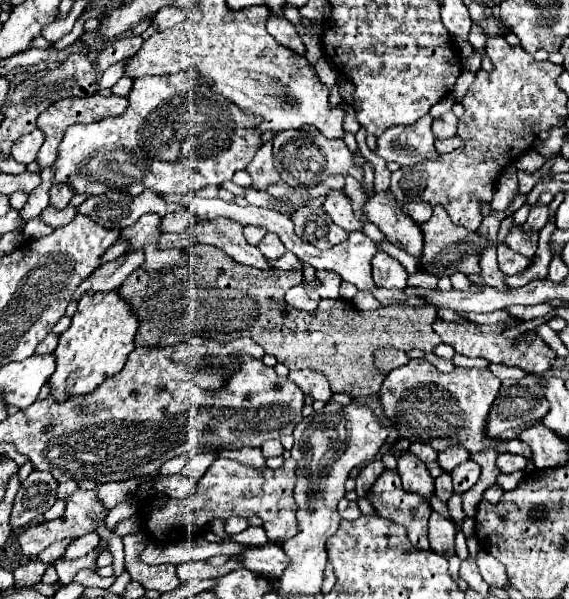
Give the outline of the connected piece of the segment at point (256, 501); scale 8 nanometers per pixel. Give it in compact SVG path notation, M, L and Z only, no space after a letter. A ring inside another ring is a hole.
M293 457L285 459L279 469L243 465L231 459L215 459L209 471L199 479L193 495L185 499L167 499L163 505L149 505L145 509L145 525L155 541L191 539L197 531L205 531L213 519L225 519L231 515L239 517L261 517L269 539L285 541L297 533L295 499L293 487L297 481L297 463Z

